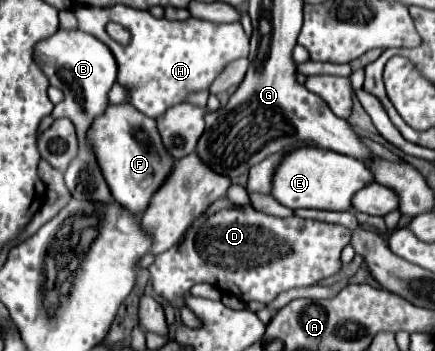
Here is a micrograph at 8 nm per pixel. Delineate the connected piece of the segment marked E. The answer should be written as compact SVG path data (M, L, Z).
M301 147L301 151L293 151L281 167L277 167L277 179L273 179L273 197L283 203L285 207L291 209L323 209L323 211L349 211L353 195L367 187L369 183L375 183L375 177L371 169L361 163L359 159L329 151L329 149L319 149L319 147Z

